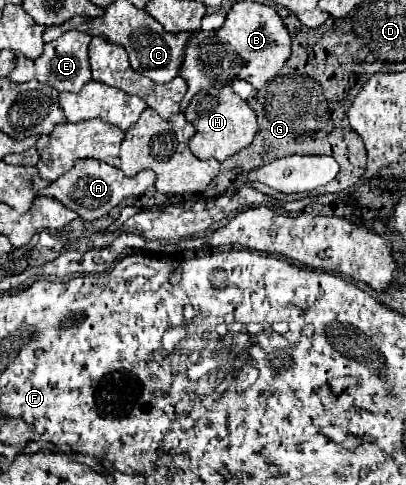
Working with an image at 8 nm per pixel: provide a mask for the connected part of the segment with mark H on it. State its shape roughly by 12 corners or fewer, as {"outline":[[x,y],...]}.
{"outline":[[209,88],[185,110],[199,160],[249,146],[255,110],[231,88]]}

